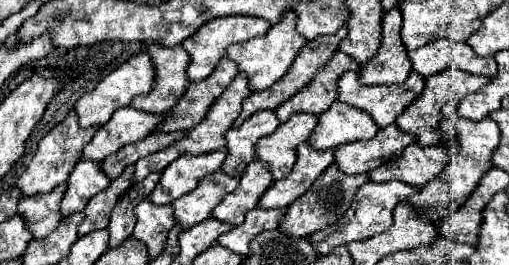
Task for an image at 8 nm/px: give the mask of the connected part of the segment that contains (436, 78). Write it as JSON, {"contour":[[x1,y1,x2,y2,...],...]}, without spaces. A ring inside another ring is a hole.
{"contour":[[448,69,448,71,440,71,432,77,426,79,426,87,422,91,422,95,396,119,396,125,402,129,402,131,408,131,412,135,418,137,418,143,422,147,432,147,432,145,438,145,442,141,442,135,438,131,440,127,440,121,444,119,444,113,442,113,442,107,446,103,460,103,466,95,470,93,476,93,480,91,482,87,486,87,490,83,488,77,478,77,478,75,468,75,466,71,456,71,456,69]]}

